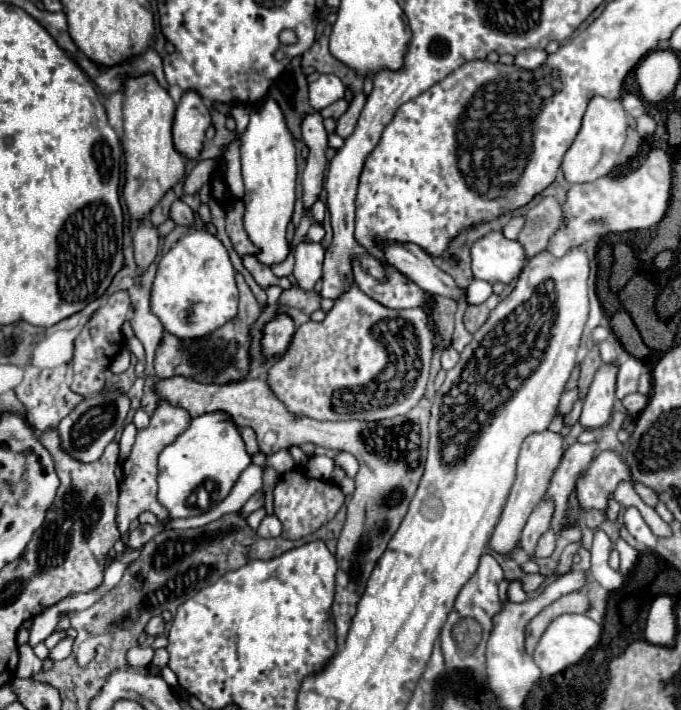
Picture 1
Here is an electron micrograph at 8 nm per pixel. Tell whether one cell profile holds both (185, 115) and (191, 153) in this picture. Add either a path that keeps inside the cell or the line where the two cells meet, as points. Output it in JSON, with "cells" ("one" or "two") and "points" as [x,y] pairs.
{"cells":"one","points":[[188,134]]}

